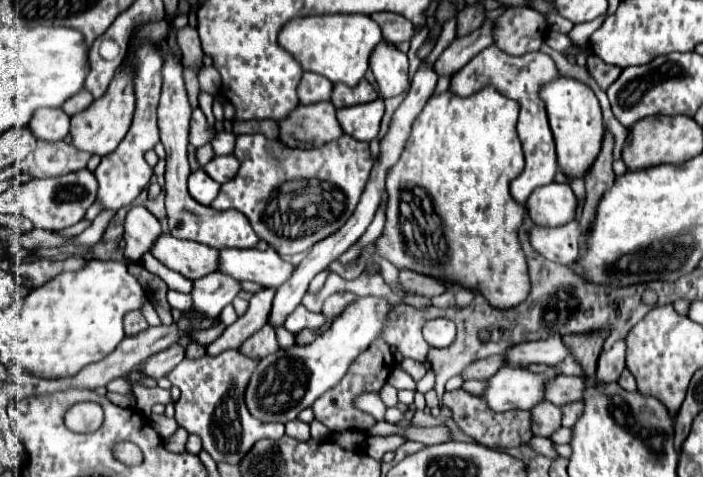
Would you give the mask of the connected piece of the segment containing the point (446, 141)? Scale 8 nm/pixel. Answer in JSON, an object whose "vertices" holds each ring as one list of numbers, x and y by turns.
{"vertices":[[490,87,470,97,458,97,450,91,430,97,414,121,400,161,388,173,386,225,374,241,374,253,388,259,398,271,410,269,480,293,494,309,520,305,530,293,530,277,518,239,526,209,510,195,510,181,518,177,524,167,516,119,518,105]]}

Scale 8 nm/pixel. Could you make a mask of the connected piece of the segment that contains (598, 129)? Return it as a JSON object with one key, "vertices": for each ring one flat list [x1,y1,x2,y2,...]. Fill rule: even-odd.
{"vertices":[[560,75,556,81,548,83,542,89,542,99,546,103,550,129,554,133,560,171,568,175,568,179,584,179,584,175,588,173,588,169,592,167,600,153,604,137,602,111,596,95,584,83]]}

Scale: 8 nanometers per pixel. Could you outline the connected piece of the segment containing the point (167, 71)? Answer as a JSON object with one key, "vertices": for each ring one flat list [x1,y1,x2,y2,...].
{"vertices":[[168,51,168,59,162,69,164,85,162,85,162,97,158,105,158,127,160,127,160,141,166,147,166,211,168,211,168,229,172,237,178,239,188,239,188,241,198,241,214,249,250,249,258,243,258,235,250,227,248,219,240,211,216,211,212,207,204,207,198,201,194,201,188,193,186,179,190,175,190,165,188,165,188,129,190,129,190,103,182,79,182,65,178,59]]}

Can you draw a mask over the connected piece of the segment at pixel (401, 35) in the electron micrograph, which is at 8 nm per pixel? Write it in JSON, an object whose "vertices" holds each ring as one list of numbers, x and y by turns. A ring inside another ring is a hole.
{"vertices":[[382,11,382,13,372,13,370,17,380,25,382,37,394,45,402,41,410,41,414,35,414,25,406,17,400,17,398,13]]}

